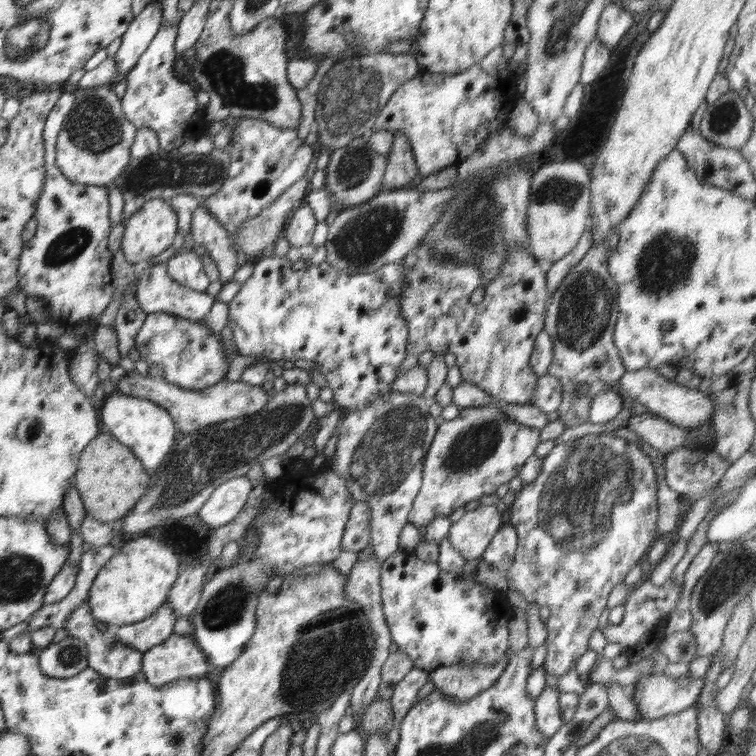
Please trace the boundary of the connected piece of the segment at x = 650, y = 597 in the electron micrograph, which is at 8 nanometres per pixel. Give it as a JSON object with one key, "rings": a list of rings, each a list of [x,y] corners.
{"rings":[[[643,578],[636,586],[630,589],[624,602],[625,613],[623,619],[615,625],[608,625],[603,628],[602,634],[607,642],[618,642],[628,650],[634,648],[636,643],[656,630],[662,630],[669,614],[677,607],[682,598],[682,582],[668,579],[663,586],[654,586],[648,578]]]}

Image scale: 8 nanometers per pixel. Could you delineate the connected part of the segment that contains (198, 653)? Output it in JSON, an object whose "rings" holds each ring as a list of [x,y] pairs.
{"rings":[[[173,632],[162,644],[157,644],[143,653],[141,672],[153,687],[164,687],[180,679],[204,677],[209,663],[207,655],[195,642],[192,634],[178,635]]]}

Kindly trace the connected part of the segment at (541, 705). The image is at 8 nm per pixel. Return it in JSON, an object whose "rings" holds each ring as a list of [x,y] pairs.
{"rings":[[[546,687],[538,698],[535,698],[536,729],[546,738],[552,738],[562,727],[563,720],[559,705],[560,691]]]}

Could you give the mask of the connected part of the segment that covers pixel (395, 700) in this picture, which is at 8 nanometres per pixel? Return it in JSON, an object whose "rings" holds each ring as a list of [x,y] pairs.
{"rings":[[[412,667],[394,686],[390,698],[393,710],[393,724],[388,734],[389,742],[396,744],[400,736],[403,716],[416,704],[418,691],[424,686],[430,671]]]}

